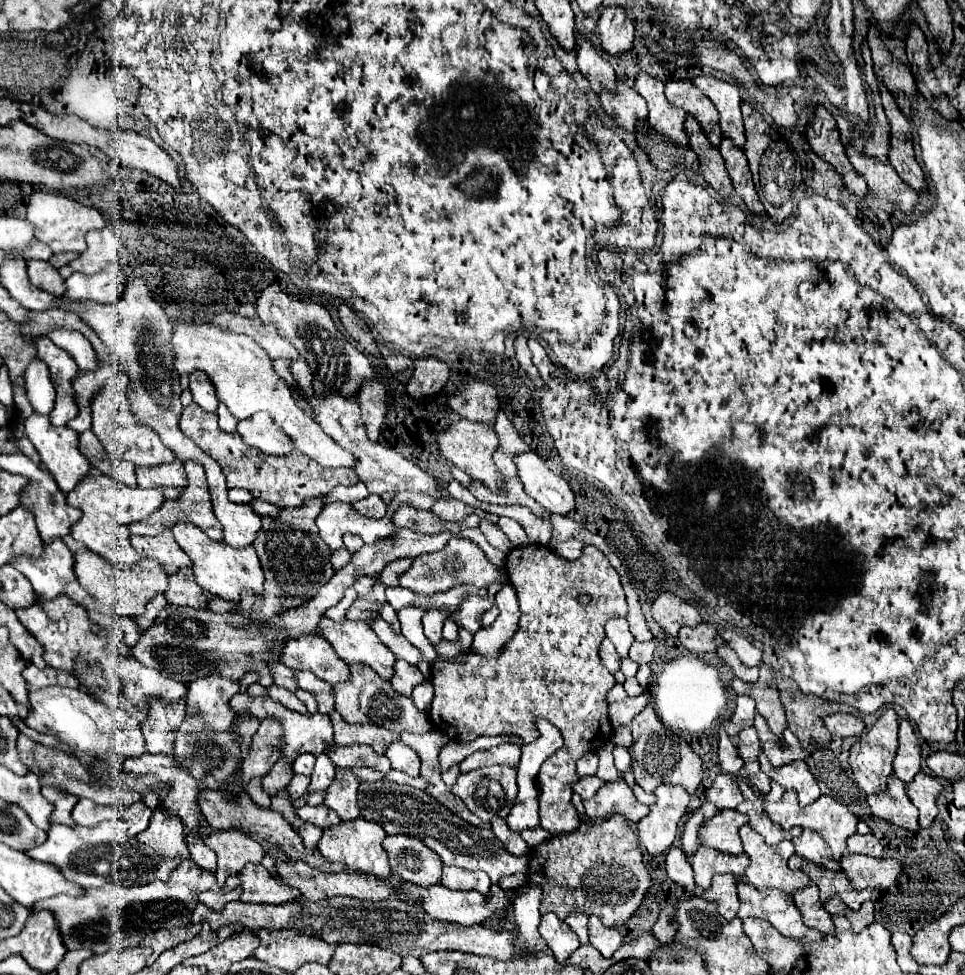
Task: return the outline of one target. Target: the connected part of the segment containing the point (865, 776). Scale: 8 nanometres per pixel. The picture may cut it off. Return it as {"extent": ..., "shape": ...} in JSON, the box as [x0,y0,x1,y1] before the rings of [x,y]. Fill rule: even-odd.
{"extent":[850,708,898,794],"shape":[[[888,708],[878,720],[876,724],[866,732],[862,734],[856,744],[850,748],[850,768],[854,772],[854,778],[856,782],[860,784],[860,788],[866,792],[866,794],[878,794],[878,792],[886,792],[886,784],[888,784],[888,778],[894,776],[894,770],[892,770],[892,760],[894,760],[894,752],[898,750],[898,716],[894,712],[894,708]]]}

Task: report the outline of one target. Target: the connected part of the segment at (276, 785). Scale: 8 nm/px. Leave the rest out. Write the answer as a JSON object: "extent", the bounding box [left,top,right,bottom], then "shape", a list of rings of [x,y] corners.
{"extent":[262,760,294,796],"shape":[[[278,760],[272,766],[272,772],[268,772],[266,778],[262,778],[262,788],[268,796],[274,796],[292,780],[292,776],[294,776],[292,766],[286,766],[282,760]]]}

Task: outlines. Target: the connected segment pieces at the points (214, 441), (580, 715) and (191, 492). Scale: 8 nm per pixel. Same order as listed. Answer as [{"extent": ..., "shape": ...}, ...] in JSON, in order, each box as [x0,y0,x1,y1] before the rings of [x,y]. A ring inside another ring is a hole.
[{"extent":[180,402,360,508],"shape":[[[194,402],[182,410],[180,430],[184,432],[184,436],[188,436],[194,444],[198,444],[206,454],[210,454],[222,466],[228,488],[244,488],[254,498],[262,498],[278,508],[296,508],[308,498],[314,498],[318,494],[328,494],[338,484],[354,486],[360,482],[352,468],[336,468],[336,470],[320,468],[320,464],[314,464],[314,460],[302,456],[302,452],[294,448],[294,442],[290,456],[266,456],[264,452],[246,446],[240,434],[224,432],[222,428],[218,428],[218,414],[204,412]]]},{"extent":[428,544,626,836],"shape":[[[528,544],[516,546],[506,558],[506,572],[510,584],[516,590],[520,602],[518,630],[508,640],[496,658],[480,654],[462,654],[456,658],[438,658],[432,664],[432,686],[434,700],[428,710],[428,718],[436,730],[444,732],[450,740],[472,742],[480,736],[502,736],[514,734],[530,744],[538,738],[536,720],[550,720],[564,736],[564,746],[556,750],[540,768],[538,792],[540,792],[540,826],[552,836],[574,832],[580,826],[578,812],[572,806],[570,784],[578,780],[576,762],[582,754],[602,748],[610,742],[612,724],[608,718],[606,694],[616,684],[614,676],[604,668],[598,656],[600,642],[604,640],[604,624],[612,616],[626,616],[626,598],[620,584],[618,572],[612,568],[608,558],[594,546],[586,546],[584,554],[570,562],[556,556],[548,546]],[[588,594],[590,602],[580,602],[580,596]]]},{"extent":[130,462,222,540],"shape":[[[184,462],[184,468],[186,468],[186,476],[188,476],[188,484],[186,488],[182,490],[182,496],[178,500],[164,500],[162,508],[158,508],[158,512],[150,514],[148,518],[140,520],[140,522],[134,522],[130,524],[130,532],[132,534],[142,534],[142,536],[156,536],[160,534],[162,530],[168,530],[172,528],[176,522],[180,520],[188,520],[192,524],[196,524],[198,528],[202,528],[202,532],[206,532],[212,540],[222,540],[222,526],[220,522],[216,520],[214,512],[212,512],[212,500],[210,500],[210,494],[208,494],[208,488],[206,488],[206,476],[204,476],[204,468],[200,462]]]}]

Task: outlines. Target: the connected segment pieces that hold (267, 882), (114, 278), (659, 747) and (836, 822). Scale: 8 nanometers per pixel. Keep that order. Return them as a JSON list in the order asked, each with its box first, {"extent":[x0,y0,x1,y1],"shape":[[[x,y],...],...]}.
[{"extent":[236,864,300,904],"shape":[[[246,864],[240,874],[236,874],[242,888],[242,902],[256,904],[282,904],[300,898],[300,890],[280,884],[270,876],[262,864]]]},{"extent":[66,264,126,302],"shape":[[[108,264],[96,274],[72,274],[66,280],[68,300],[92,300],[92,302],[116,302],[126,290],[126,276],[118,264]]]},{"extent":[628,706,704,794],"shape":[[[646,706],[642,714],[638,714],[632,720],[632,734],[634,734],[634,742],[628,750],[632,754],[634,776],[638,786],[642,786],[646,792],[654,792],[654,788],[658,788],[660,784],[672,782],[672,784],[684,786],[690,794],[698,790],[704,776],[702,758],[690,748],[686,740],[682,740],[678,734],[670,734],[664,728],[664,724],[658,720],[652,706]]]},{"extent":[764,790,858,860],"shape":[[[786,790],[782,800],[780,802],[768,802],[764,800],[764,810],[766,814],[770,816],[770,820],[778,826],[782,826],[784,830],[790,830],[792,826],[802,826],[802,828],[810,828],[810,830],[816,830],[822,834],[822,838],[828,842],[828,846],[832,848],[832,854],[836,860],[840,860],[844,854],[846,854],[846,838],[852,836],[856,832],[856,824],[858,824],[858,818],[848,812],[848,808],[840,802],[836,802],[834,798],[830,796],[820,796],[816,802],[812,802],[810,806],[800,806],[798,804],[798,798],[796,798],[796,792],[794,790]]]}]

